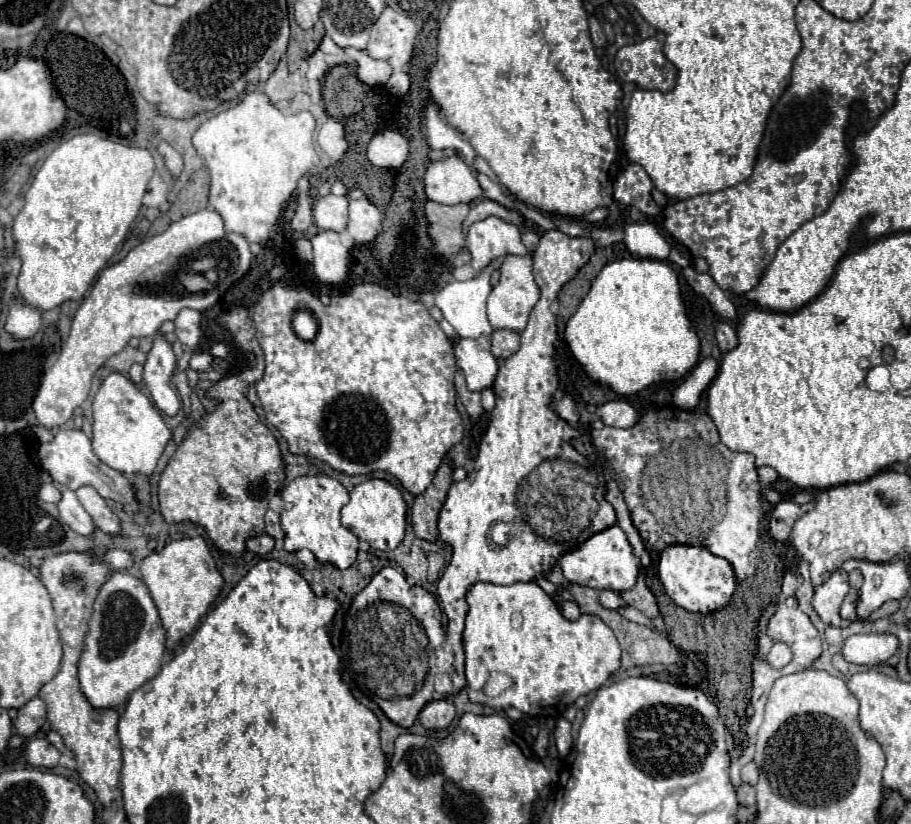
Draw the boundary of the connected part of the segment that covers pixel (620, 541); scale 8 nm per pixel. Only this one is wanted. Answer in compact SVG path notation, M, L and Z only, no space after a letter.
M612 526L610 530L604 530L592 536L582 546L578 546L578 550L564 554L560 558L560 568L564 570L564 576L572 584L582 584L590 588L597 587L598 590L610 588L616 592L626 592L636 584L638 566L640 566L640 560L634 558L634 550L626 534L618 526Z

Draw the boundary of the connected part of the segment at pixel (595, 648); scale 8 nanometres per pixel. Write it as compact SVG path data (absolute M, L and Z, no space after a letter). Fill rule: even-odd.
M478 582L474 584L470 590L468 590L468 616L466 616L466 628L464 628L464 652L465 652L465 677L468 680L468 698L472 702L478 702L478 704L486 704L494 710L508 710L508 708L516 708L524 714L530 714L530 716L544 716L544 718L558 718L564 714L564 710L574 704L574 700L582 694L588 694L592 690L598 690L618 668L620 668L620 646L618 646L618 640L612 632L612 630L598 618L598 616L580 616L578 620L566 620L560 612L560 608L556 606L556 602L534 582L516 582L516 584L510 584L510 586L496 586L496 584L488 584L488 582ZM486 670L488 672L502 672L502 674L510 674L514 678L514 686L508 688L508 690L502 690L500 694L496 696L488 696L486 694Z

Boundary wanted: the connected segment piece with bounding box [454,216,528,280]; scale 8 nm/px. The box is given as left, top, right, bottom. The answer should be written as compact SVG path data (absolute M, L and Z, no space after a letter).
M494 216L482 222L474 222L468 228L466 248L470 252L470 262L460 268L454 268L454 276L458 280L476 278L492 260L500 256L528 254L528 250L520 240L520 228Z

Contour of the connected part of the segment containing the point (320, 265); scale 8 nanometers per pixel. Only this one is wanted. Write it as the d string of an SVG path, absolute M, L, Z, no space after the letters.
M320 230L312 240L314 274L320 282L342 286L348 278L348 250L342 246L336 232Z

